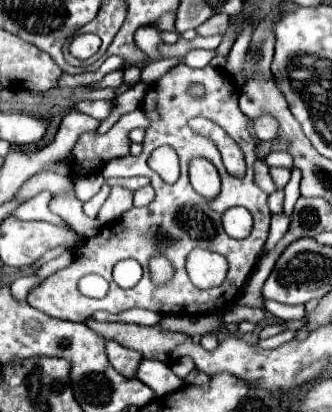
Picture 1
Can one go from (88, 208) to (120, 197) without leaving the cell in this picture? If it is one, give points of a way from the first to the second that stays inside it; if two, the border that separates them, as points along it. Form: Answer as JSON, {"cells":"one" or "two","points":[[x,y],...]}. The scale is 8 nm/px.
{"cells":"two","points":[[97,219],[98,212],[100,211],[102,204],[104,204],[106,198],[108,198],[108,196],[110,195],[111,187]]}

